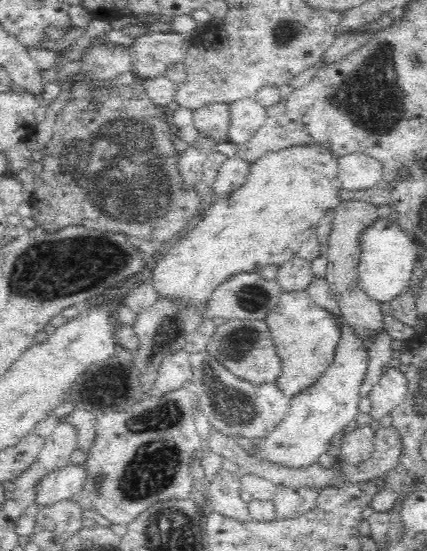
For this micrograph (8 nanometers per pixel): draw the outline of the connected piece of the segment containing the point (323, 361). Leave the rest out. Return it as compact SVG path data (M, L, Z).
M283 291L279 304L264 319L271 332L282 371L276 385L289 399L313 386L334 361L341 339L339 325L327 310L323 310L311 295L303 291Z

